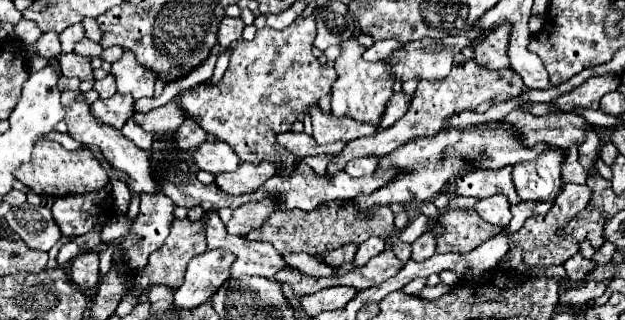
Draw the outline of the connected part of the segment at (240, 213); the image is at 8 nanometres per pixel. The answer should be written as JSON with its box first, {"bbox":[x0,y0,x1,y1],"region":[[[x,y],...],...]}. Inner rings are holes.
{"bbox":[226,197,278,235],"region":[[[264,197],[262,201],[250,201],[238,207],[232,219],[226,223],[230,235],[248,235],[252,229],[258,229],[270,213],[278,211],[278,197]]]}

